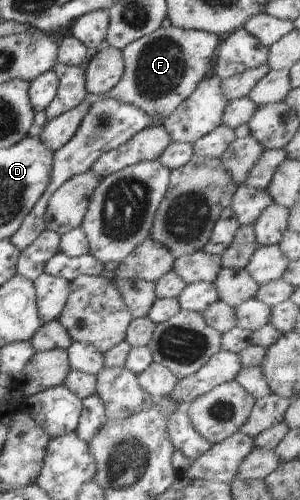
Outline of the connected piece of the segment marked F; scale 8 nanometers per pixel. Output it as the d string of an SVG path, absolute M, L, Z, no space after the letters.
M168 23L133 42L123 50L124 72L119 83L107 94L117 101L141 108L147 115L154 116L154 126L164 121L197 89L199 82L209 74L208 67L214 62L215 50L222 38L200 30L175 28Z

